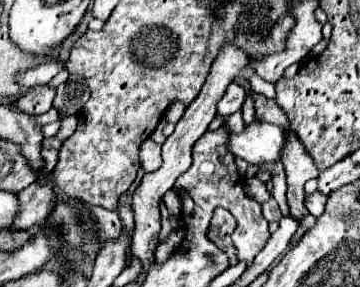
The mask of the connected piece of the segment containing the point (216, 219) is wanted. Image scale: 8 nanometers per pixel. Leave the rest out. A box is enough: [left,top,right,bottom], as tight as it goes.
[211,208,237,264]

